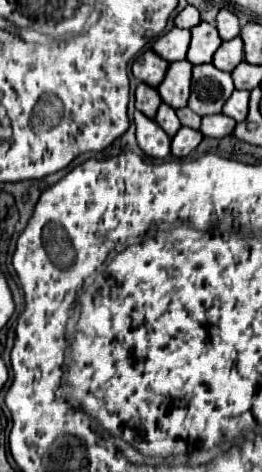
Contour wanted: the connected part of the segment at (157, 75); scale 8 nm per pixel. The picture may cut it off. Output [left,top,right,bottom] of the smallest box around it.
[132,49,168,87]

